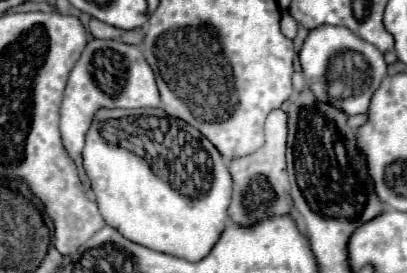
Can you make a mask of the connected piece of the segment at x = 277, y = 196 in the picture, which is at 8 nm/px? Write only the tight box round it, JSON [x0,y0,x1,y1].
[230,109,294,225]

